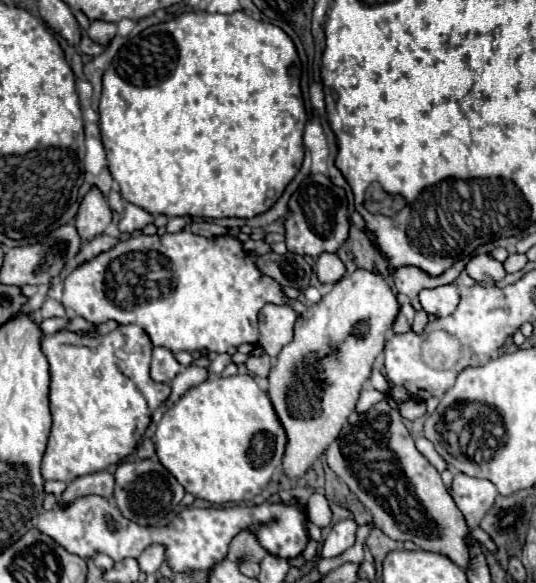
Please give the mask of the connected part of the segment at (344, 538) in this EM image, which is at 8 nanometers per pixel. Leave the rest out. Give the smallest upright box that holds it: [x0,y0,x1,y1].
[322,518,358,558]

